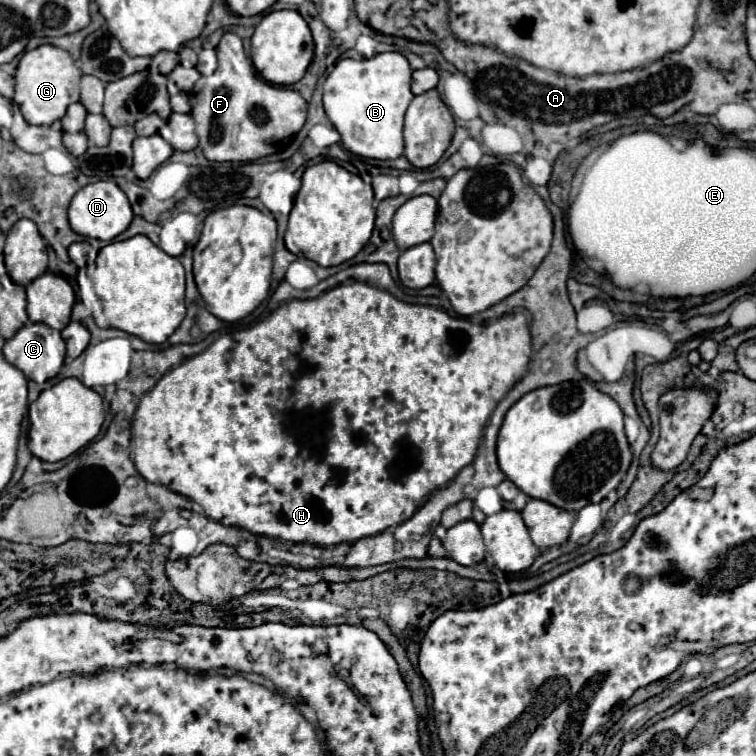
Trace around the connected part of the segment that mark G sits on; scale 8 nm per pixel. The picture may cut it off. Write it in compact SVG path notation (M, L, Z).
M39 45L33 51L25 51L15 73L15 97L23 117L31 125L51 125L61 119L71 103L79 101L79 81L83 71L75 65L73 57L55 45Z

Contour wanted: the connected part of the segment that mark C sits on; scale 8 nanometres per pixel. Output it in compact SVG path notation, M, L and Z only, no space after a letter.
M27 323L27 325L23 325L23 329L17 331L15 337L5 341L3 355L7 357L7 361L11 365L21 369L27 379L31 379L35 383L45 383L47 379L53 379L59 373L61 365L63 365L63 359L65 359L65 341L61 337L61 333L57 329L51 329L49 325Z

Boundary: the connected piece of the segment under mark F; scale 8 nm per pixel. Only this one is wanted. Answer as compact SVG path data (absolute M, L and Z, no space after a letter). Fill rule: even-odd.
M225 33L215 51L217 51L215 73L209 77L203 75L189 93L191 115L195 119L195 131L199 135L199 147L203 151L203 155L209 161L243 161L243 163L249 163L249 161L257 161L261 157L277 153L281 149L281 143L285 139L295 137L301 131L301 127L305 125L305 119L307 119L305 99L293 89L275 87L275 85L263 81L259 77L259 73L255 71L251 59L245 55L243 43L235 33ZM235 125L239 125L239 133L233 139L233 127Z

